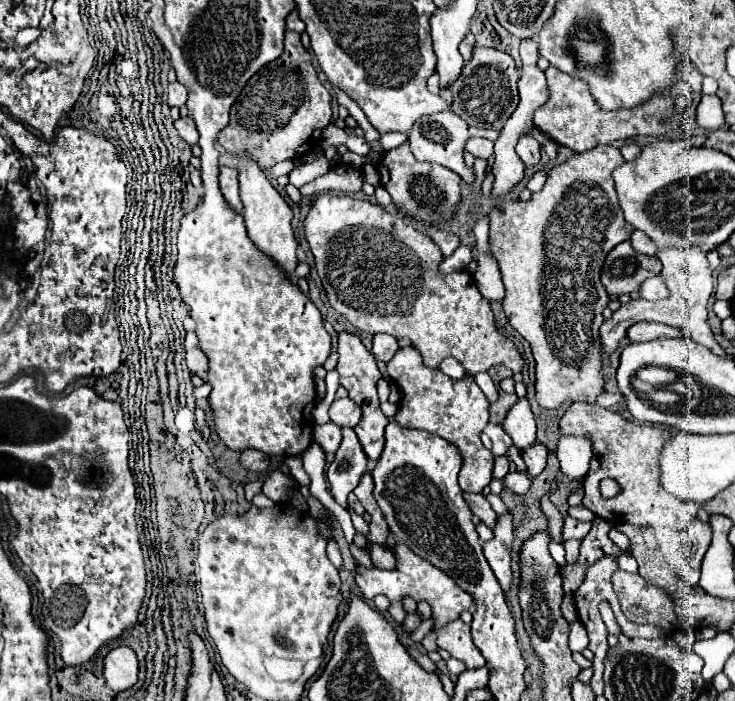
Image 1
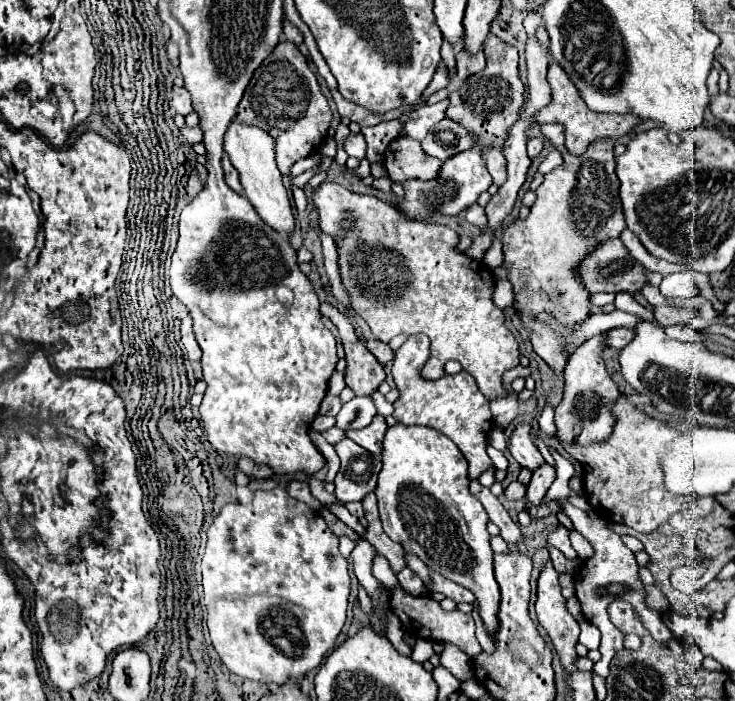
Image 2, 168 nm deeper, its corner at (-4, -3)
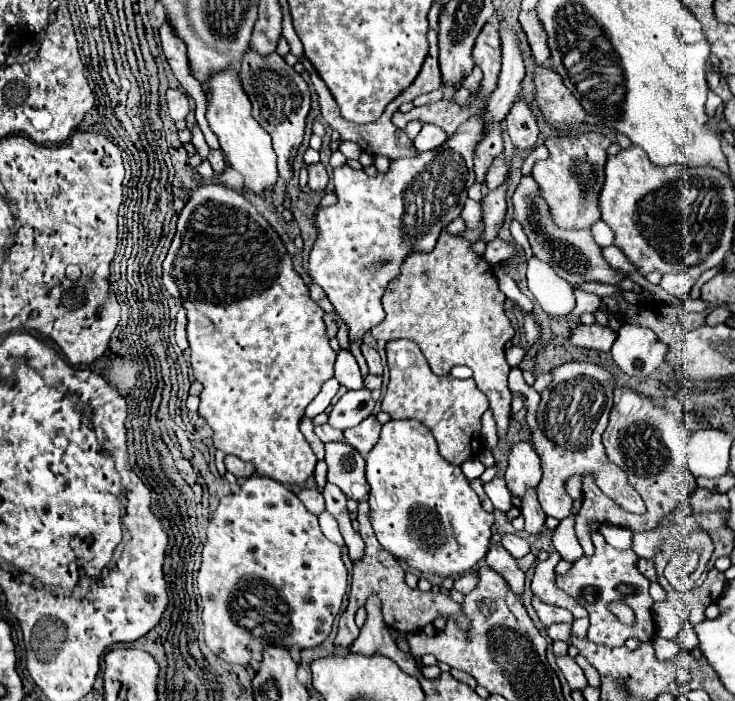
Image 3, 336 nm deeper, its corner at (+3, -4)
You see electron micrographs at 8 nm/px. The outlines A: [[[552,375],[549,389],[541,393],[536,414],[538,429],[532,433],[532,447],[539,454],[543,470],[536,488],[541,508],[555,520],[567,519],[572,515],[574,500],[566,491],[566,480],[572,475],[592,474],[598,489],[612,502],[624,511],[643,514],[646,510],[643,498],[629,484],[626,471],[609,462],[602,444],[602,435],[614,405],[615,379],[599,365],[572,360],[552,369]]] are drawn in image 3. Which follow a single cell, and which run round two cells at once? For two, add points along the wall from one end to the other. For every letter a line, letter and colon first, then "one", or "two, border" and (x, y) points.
A: one

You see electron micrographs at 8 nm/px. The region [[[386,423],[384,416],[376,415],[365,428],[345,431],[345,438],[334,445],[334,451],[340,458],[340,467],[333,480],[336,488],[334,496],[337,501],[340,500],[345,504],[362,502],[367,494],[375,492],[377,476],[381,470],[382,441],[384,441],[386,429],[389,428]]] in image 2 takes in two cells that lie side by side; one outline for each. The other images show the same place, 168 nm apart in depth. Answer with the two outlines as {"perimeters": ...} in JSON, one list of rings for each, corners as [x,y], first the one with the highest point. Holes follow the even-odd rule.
{"perimeters":[[[[376,415],[365,428],[345,431],[345,437],[348,437],[349,440],[356,442],[358,446],[362,446],[362,448],[368,450],[370,454],[380,456],[382,441],[384,441],[386,429],[389,428],[386,423],[384,416]]],[[[348,437],[334,445],[334,451],[340,458],[340,467],[333,480],[334,496],[345,504],[362,502],[367,494],[375,492],[381,457],[370,454]]]]}

